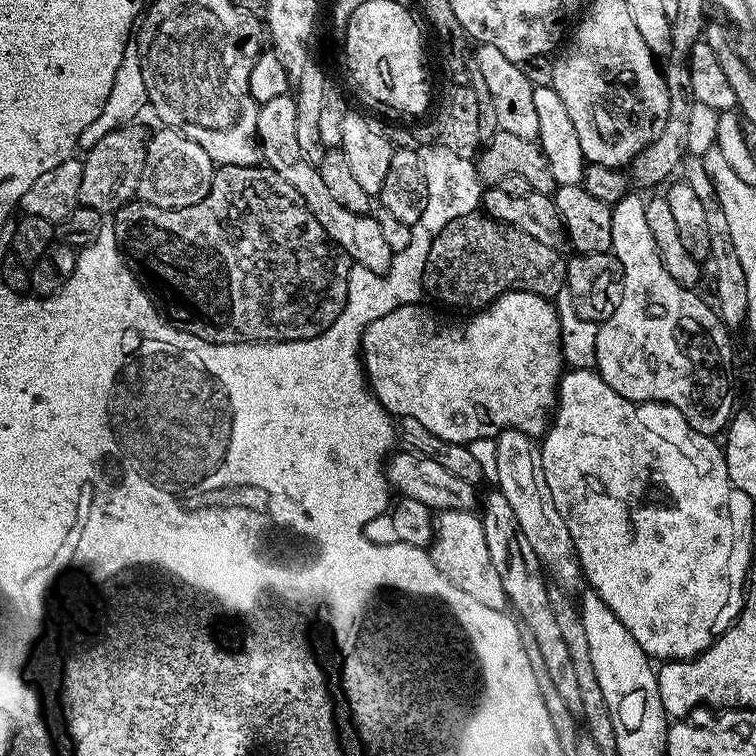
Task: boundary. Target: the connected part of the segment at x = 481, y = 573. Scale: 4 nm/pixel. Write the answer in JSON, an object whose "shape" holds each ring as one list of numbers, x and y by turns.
{"shape":[[472,510,441,511,434,520,434,535,430,555,449,583,458,586,474,602,482,602,490,610,505,611,509,607,508,595,502,586,502,578,490,560,490,549,486,546,486,530,482,530,479,515]]}

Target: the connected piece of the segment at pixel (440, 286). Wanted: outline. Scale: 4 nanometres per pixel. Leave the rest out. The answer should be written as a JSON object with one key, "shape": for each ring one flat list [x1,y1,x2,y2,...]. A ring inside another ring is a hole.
{"shape":[[477,210,462,218,454,218,441,230,430,246,430,254,426,254,426,266,422,274,423,291,428,292,436,300,444,304,457,304,467,310,479,310,488,307,504,292,533,292,539,296,554,298,566,287,568,279,568,260,565,253,554,250,538,242,538,238,530,238,530,234,522,234,509,224,503,224,484,215]]}

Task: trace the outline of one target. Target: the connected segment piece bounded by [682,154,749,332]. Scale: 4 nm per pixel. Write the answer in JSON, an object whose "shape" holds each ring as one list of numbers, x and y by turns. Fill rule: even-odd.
{"shape":[[688,154,682,163,683,181,694,190,694,194,702,203,702,208,706,213,706,224,709,227,711,254,709,256,711,264,716,270,716,309,720,314,720,319,727,326,730,332,736,332,745,325,748,317,749,298,747,297,745,270,742,269,742,262,739,261,738,254,735,253,734,242,730,236,730,228,727,225,721,204,717,200,716,192,713,189,712,178,706,174,704,161,699,156]]}

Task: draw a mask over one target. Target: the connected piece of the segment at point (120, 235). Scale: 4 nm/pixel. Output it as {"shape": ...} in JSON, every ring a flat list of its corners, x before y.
{"shape":[[221,164,212,173,212,185,202,202,194,202,194,206,185,208,159,208,153,204,133,202,116,209,112,226,116,231,116,245,136,273,145,292,152,298,153,304,177,328,185,328,190,334,215,344,241,344,247,340,305,340,311,336,320,336,336,319,346,306,348,297,348,275,352,269,352,261,338,245,329,240,326,230,314,218,312,211,306,206,302,194,267,166,230,166]]}

